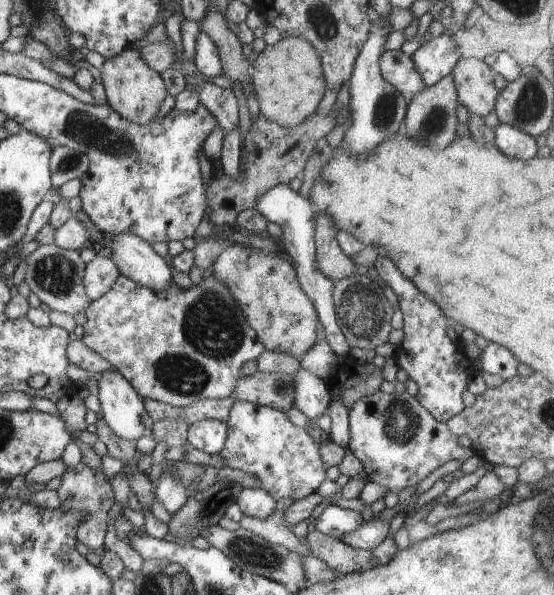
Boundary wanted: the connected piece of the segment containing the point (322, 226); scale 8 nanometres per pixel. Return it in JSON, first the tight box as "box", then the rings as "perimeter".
{"box":[315,213,357,281],"perimeter":[[[316,213],[315,218],[317,271],[331,281],[354,275],[357,264],[341,249],[342,244],[336,238],[340,233],[337,225],[327,217],[327,213]]]}

